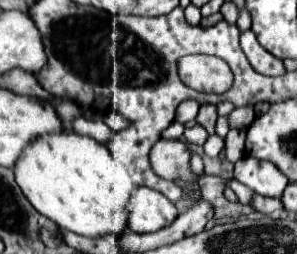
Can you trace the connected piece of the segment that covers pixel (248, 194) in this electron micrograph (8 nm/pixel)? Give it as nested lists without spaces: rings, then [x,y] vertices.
[[[234,178],[227,180],[226,186],[232,187],[232,190],[235,192],[235,194],[239,198],[239,201],[242,204],[244,205],[250,204],[253,192],[249,188],[247,188],[246,186],[244,186]]]

